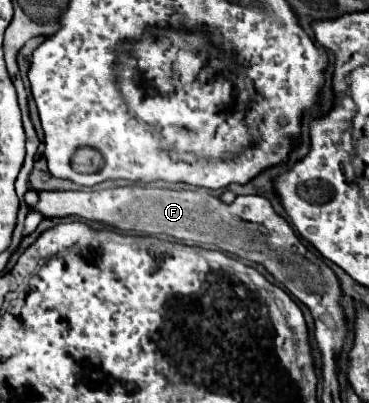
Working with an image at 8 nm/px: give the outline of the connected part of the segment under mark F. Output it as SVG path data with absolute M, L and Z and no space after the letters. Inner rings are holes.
M129 183L129 185L115 185L115 187L107 187L107 189L79 189L79 191L43 191L39 193L39 203L33 205L37 211L43 213L43 217L69 217L69 215L79 215L83 221L99 221L105 225L111 225L115 229L121 231L133 231L139 235L159 235L159 233L167 233L171 237L175 237L177 241L193 241L199 245L215 245L219 251L229 253L229 255L237 255L243 259L249 259L253 263L261 263L275 279L279 285L283 285L287 291L291 291L299 301L303 301L315 319L315 339L317 345L321 349L323 355L323 373L325 379L333 377L335 371L335 355L341 351L341 347L345 345L347 339L347 317L345 311L341 307L341 297L343 297L343 289L341 283L337 279L337 275L331 271L331 267L325 265L325 261L321 257L317 257L315 253L311 253L295 235L293 227L273 211L271 203L265 197L259 195L237 195L233 203L225 203L219 197L201 191L201 189L189 189L189 187L181 187L181 189L167 189L167 187L159 187L159 185L137 185L137 183Z

